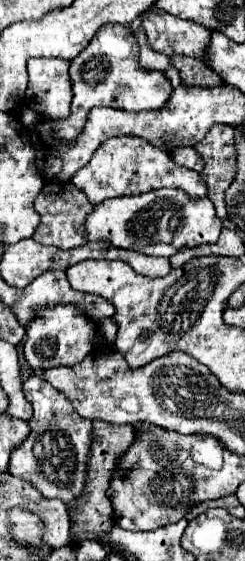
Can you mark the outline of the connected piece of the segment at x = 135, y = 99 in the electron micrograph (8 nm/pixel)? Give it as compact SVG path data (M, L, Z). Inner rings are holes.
M104 25L100 33L86 45L86 49L70 61L70 81L74 89L70 117L52 119L54 137L60 141L76 141L86 125L92 107L112 107L124 111L152 111L162 109L170 99L172 85L162 73L148 73L136 67L136 39L122 25Z

